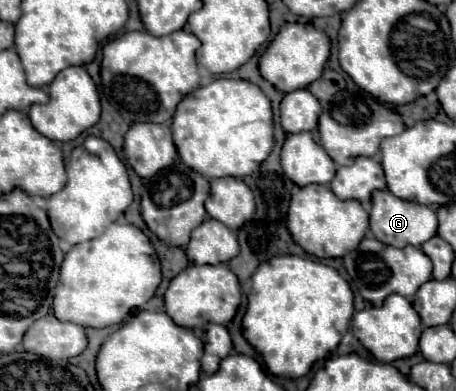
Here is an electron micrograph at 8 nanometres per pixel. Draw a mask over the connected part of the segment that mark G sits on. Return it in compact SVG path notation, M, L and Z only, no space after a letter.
M384 189L384 191L376 191L376 195L372 195L370 229L376 239L380 239L382 243L386 243L390 247L406 247L406 245L420 247L422 243L426 243L428 239L432 239L436 235L438 223L436 223L436 213L432 207L404 201L396 195L392 195L388 189Z

